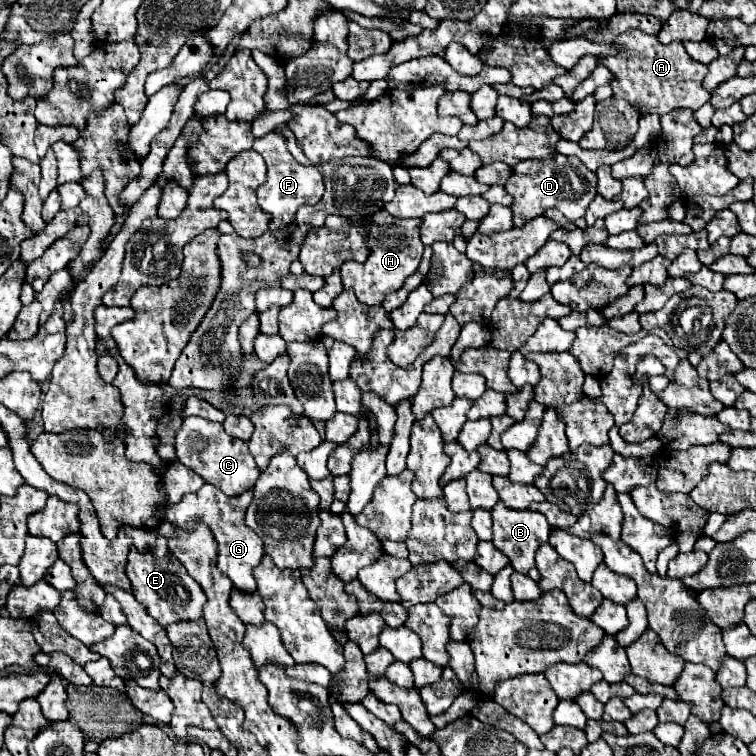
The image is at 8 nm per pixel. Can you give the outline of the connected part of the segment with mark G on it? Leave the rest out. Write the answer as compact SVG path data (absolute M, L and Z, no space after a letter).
M204 484L198 492L188 494L180 502L166 506L166 520L172 522L174 526L184 528L184 532L192 532L192 524L208 524L208 528L212 528L214 540L218 544L216 566L220 568L224 576L228 576L234 582L234 586L240 592L248 592L248 594L256 592L256 580L254 580L252 570L256 568L256 564L260 564L264 556L262 540L258 538L254 530L250 530L244 524L244 514L246 514L250 500L252 500L252 490L236 498L228 498L224 492L216 492L212 484Z

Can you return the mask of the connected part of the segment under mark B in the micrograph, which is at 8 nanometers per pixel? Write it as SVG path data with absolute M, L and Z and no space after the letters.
M498 502L492 508L492 520L494 520L492 544L510 558L510 564L512 564L512 568L516 572L528 574L528 570L536 566L536 552L538 552L538 548L548 542L548 534L552 530L550 524L546 522L546 518L540 512L512 510L512 508L506 508L502 502Z

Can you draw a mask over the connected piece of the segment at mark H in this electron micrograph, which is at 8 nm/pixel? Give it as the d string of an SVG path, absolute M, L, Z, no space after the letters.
M384 208L380 212L374 212L374 216L368 216L368 260L366 262L344 262L340 272L342 272L342 284L344 288L352 288L356 298L362 304L368 306L380 306L382 300L390 294L396 292L400 286L404 286L404 280L412 276L422 260L422 250L424 244L420 244L420 220L402 220L396 218Z

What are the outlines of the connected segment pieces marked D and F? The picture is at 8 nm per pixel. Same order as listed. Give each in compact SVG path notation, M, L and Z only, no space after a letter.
M552 154L544 160L520 160L520 164L512 168L512 178L504 188L510 192L510 196L514 196L512 212L516 228L544 214L548 208L560 210L568 220L574 222L586 214L588 204L596 196L596 174L590 172L578 158Z
M272 130L266 136L256 138L254 150L260 152L260 156L266 160L266 166L268 166L268 180L258 188L258 204L264 212L268 212L272 216L268 232L280 228L280 224L288 224L288 220L292 220L292 216L296 216L296 210L302 204L320 202L320 198L324 194L322 174L318 172L316 166L314 166L314 174L310 174L310 170L312 170L310 166L296 164L294 156L288 152L288 142L284 140L284 136L280 136L280 132Z

